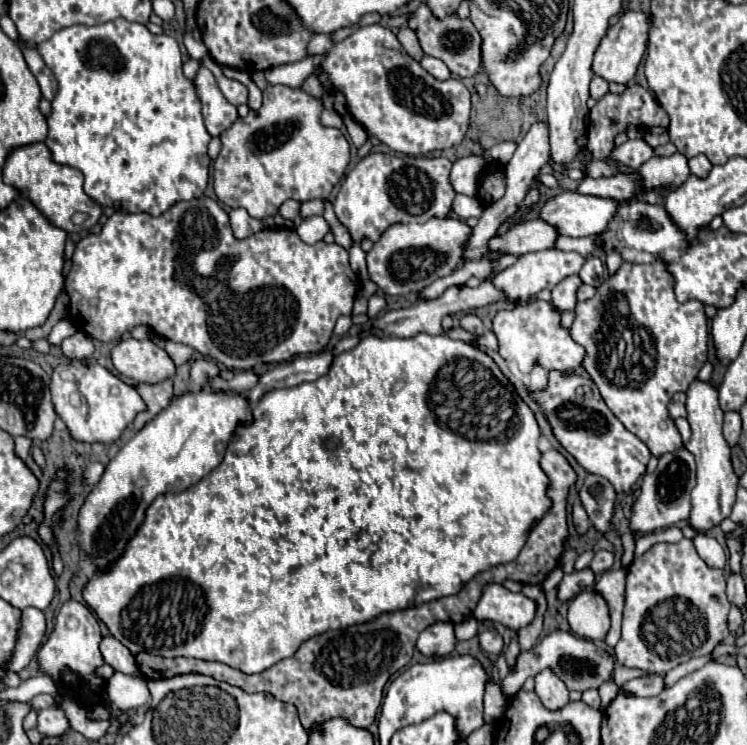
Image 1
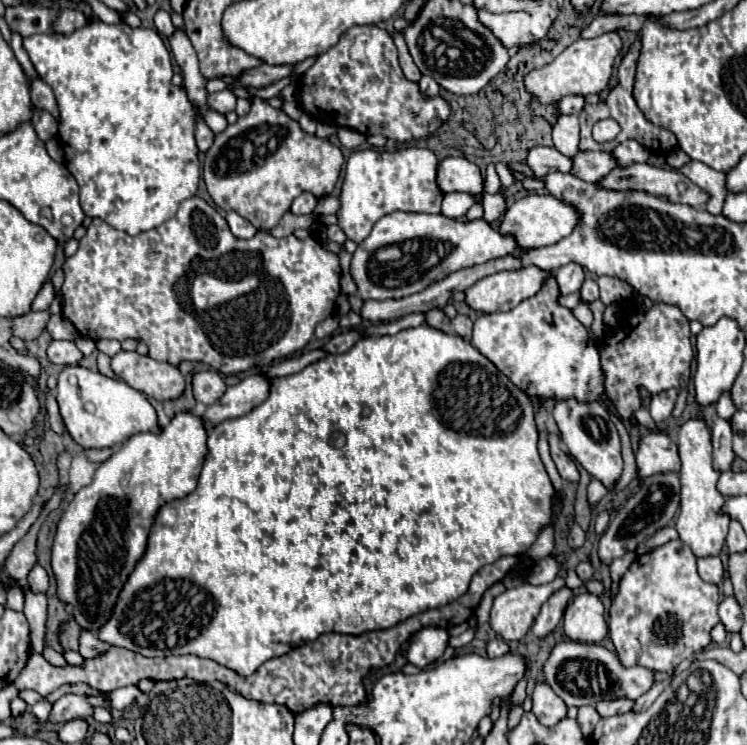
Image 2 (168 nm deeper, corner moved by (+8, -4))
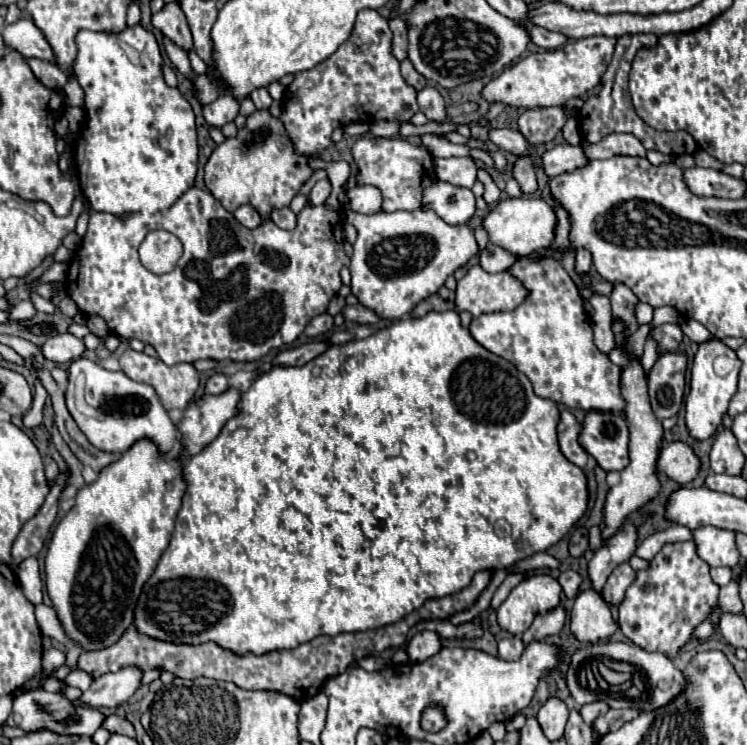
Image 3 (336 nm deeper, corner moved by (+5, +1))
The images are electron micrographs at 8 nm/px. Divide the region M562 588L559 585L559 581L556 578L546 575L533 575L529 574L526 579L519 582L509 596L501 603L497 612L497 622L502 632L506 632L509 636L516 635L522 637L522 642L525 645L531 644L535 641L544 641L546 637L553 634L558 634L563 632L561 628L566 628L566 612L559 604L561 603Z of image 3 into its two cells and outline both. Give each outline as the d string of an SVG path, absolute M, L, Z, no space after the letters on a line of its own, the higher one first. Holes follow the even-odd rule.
M529 574L496 609L498 625L509 636L521 636L536 616L560 606L561 595L562 588L556 578Z
M561 606L548 612L548 614L539 614L533 619L531 626L524 632L522 642L525 645L531 644L535 641L544 641L546 637L553 634L563 632L561 628L566 628L566 612Z

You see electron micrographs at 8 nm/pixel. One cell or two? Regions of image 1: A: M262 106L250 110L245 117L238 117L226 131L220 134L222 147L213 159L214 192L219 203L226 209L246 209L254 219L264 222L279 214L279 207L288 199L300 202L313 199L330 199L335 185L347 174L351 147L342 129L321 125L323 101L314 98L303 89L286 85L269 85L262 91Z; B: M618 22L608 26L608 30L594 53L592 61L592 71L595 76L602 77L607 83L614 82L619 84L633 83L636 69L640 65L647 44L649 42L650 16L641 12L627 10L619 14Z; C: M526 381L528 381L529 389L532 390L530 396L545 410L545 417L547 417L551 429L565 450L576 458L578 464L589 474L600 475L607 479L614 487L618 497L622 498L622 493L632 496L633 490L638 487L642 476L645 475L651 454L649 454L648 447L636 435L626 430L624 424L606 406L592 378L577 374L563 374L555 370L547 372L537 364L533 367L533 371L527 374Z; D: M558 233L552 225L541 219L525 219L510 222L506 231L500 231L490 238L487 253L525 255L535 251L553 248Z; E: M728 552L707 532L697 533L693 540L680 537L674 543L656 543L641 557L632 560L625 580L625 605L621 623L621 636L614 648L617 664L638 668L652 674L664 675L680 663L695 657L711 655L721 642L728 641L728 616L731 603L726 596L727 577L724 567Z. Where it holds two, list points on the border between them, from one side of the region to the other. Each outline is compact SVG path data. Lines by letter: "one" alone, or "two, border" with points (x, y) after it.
A: one
B: one
C: two, border (549, 372), (546, 376), (546, 387), (543, 390), (532, 391)
D: one
E: two, border (693, 540), (697, 554), (712, 568), (722, 569)

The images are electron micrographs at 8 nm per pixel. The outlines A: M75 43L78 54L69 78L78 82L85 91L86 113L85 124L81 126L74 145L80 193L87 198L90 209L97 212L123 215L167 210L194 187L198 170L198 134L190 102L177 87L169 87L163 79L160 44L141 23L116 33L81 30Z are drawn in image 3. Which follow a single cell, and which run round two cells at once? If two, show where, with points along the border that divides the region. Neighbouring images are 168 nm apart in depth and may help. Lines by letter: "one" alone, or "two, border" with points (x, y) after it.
A: one

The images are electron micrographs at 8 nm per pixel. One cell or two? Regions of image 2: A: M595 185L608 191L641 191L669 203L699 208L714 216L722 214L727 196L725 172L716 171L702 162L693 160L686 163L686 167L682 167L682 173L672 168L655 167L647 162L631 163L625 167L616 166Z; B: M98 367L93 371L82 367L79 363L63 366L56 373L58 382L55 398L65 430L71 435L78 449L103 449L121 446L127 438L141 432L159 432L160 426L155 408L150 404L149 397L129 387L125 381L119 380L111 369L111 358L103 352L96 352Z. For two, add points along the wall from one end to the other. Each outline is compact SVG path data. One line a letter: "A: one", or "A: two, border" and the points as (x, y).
A: two, border (682, 172), (710, 195), (710, 198), (700, 208)
B: two, border (95, 370), (107, 376), (118, 380)

